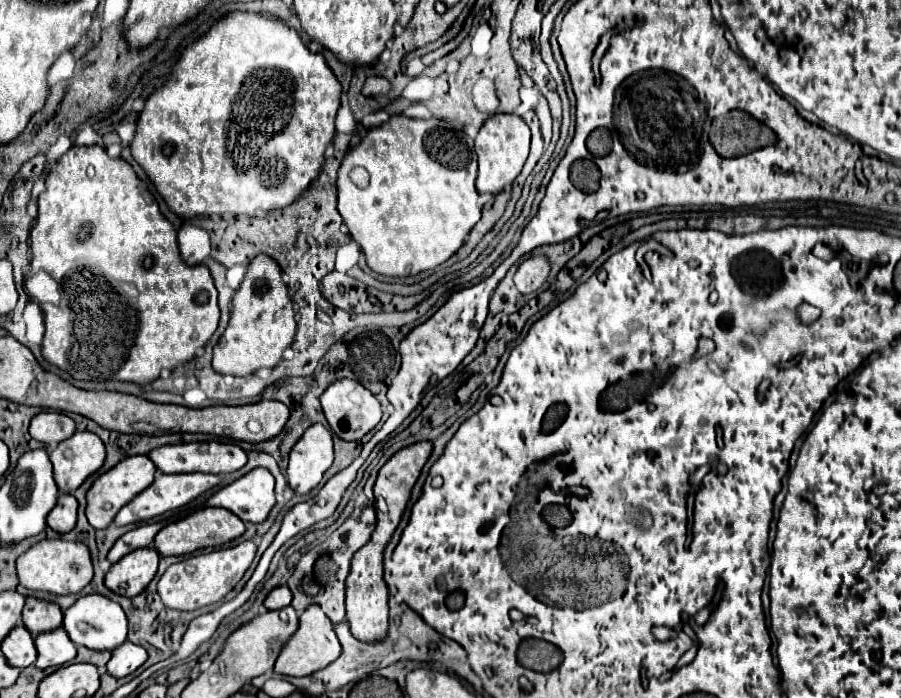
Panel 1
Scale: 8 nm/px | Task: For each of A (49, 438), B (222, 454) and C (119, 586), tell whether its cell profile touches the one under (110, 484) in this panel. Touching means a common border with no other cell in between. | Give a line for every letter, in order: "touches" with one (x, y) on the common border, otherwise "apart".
A: apart
B: touches (152, 462)
C: apart

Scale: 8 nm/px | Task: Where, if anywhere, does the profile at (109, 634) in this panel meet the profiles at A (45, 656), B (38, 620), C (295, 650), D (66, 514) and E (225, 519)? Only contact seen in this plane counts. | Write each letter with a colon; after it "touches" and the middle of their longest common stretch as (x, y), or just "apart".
A: touches (68, 636)
B: touches (62, 618)
C: apart
D: apart
E: apart

